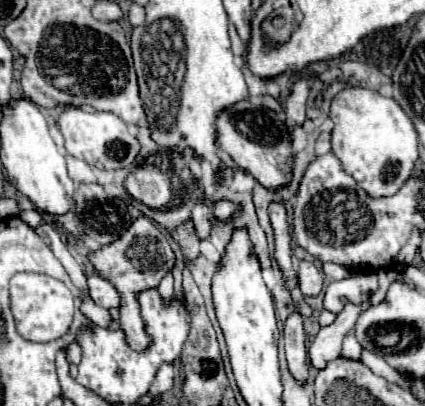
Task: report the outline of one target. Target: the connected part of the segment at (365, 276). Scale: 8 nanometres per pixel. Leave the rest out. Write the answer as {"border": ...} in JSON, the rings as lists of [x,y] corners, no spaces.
{"border":[[[355,273],[341,281],[331,281],[325,289],[325,309],[339,313],[345,303],[361,303],[379,287],[373,273]]]}

